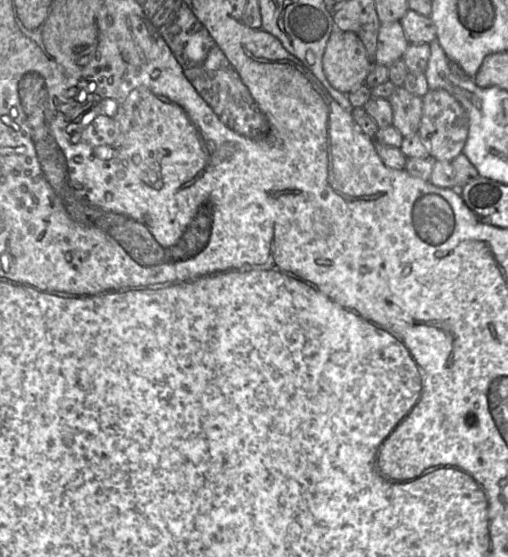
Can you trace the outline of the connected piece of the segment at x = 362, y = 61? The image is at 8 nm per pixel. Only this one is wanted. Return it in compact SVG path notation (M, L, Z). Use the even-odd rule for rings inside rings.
M334 25L322 57L323 72L330 85L349 93L364 83L370 66L371 61L358 36Z

